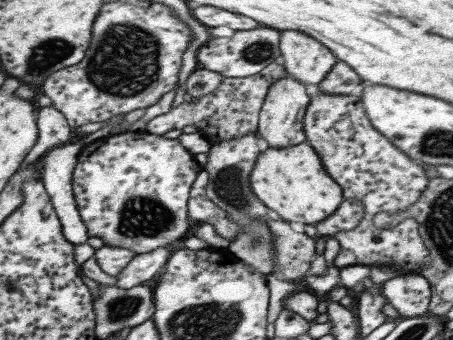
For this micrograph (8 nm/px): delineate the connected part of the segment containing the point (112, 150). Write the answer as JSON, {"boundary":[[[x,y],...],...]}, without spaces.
{"boundary":[[[127,130],[83,145],[72,172],[72,193],[79,218],[89,236],[101,238],[105,246],[127,248],[135,255],[143,254],[190,234],[193,225],[188,219],[187,199],[191,183],[201,174],[202,167],[177,138],[166,139],[146,130]]]}

